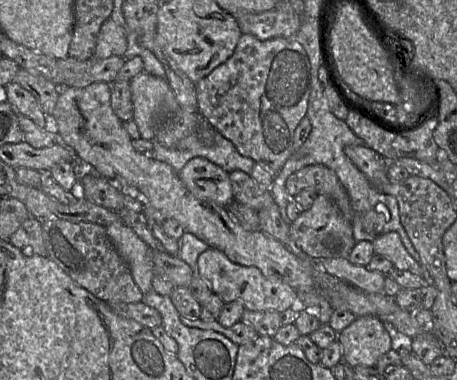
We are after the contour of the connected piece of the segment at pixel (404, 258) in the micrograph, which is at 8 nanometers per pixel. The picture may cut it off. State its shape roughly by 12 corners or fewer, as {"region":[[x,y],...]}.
{"region":[[398,233],[380,234],[374,253],[396,269],[423,275]]}

